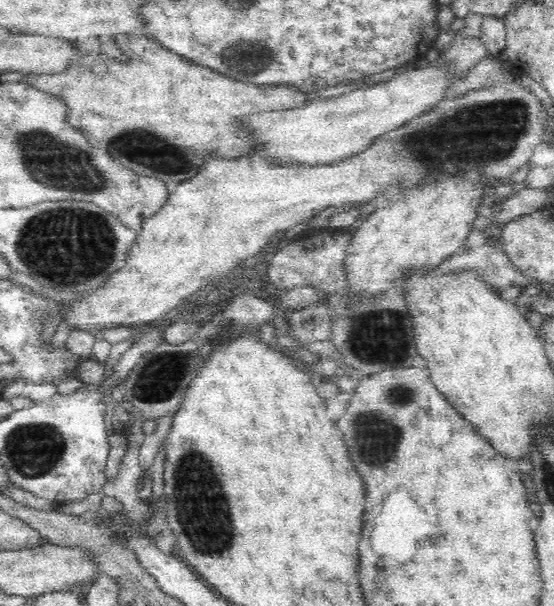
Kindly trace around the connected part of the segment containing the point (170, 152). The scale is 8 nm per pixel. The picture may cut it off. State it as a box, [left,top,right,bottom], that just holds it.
[25,30,306,186]

